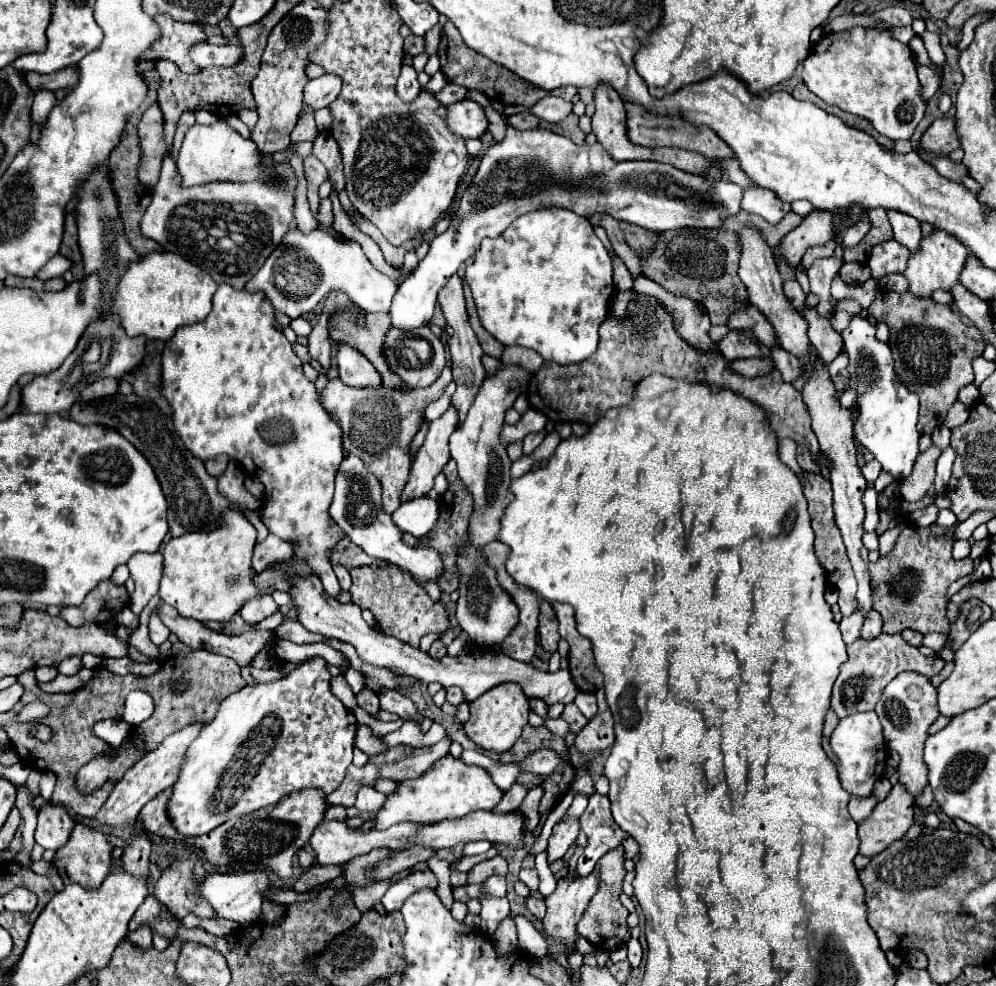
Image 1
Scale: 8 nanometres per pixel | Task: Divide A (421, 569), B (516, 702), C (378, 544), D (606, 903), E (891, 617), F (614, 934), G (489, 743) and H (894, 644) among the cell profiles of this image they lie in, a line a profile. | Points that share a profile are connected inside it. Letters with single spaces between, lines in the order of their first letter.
A C
B G
D F
E
H

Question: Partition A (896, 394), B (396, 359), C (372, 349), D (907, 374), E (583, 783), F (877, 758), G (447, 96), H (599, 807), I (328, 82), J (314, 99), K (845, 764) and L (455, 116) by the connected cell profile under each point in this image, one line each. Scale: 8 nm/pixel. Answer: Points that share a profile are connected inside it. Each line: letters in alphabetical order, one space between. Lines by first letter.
A
B
C
D
E
F K
G
H
I J
L

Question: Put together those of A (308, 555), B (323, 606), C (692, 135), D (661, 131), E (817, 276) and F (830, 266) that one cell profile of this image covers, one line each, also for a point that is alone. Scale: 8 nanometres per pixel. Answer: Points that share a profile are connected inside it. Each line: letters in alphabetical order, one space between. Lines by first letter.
A
B
C D
E F

